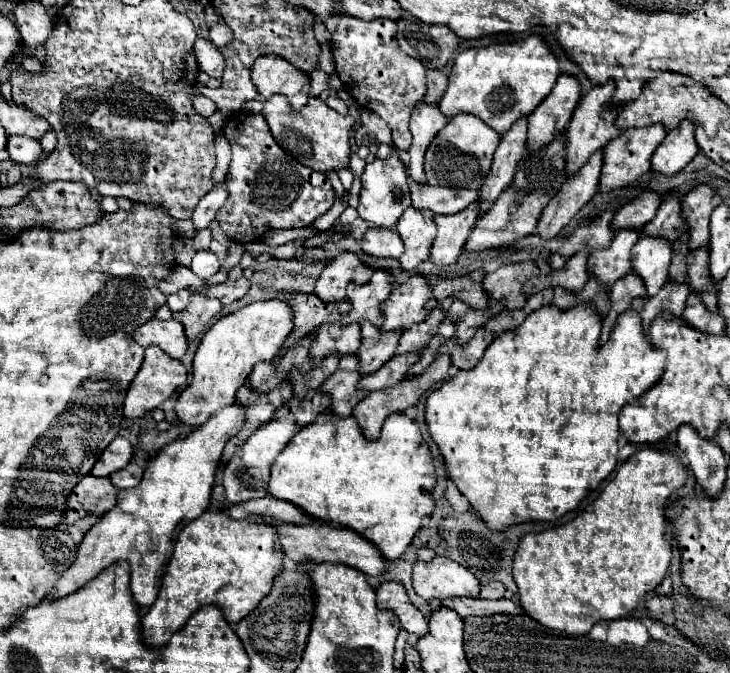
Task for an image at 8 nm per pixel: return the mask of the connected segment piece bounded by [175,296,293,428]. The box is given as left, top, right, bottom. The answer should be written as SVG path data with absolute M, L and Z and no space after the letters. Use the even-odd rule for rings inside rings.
M283 296L281 300L269 302L253 302L229 316L217 320L211 330L201 340L195 358L193 358L193 380L191 384L179 394L175 404L177 418L197 428L209 420L209 416L225 408L225 404L235 402L237 390L245 384L247 376L251 374L257 362L273 362L279 354L287 334L293 328L291 322L291 306L287 304L291 296Z

